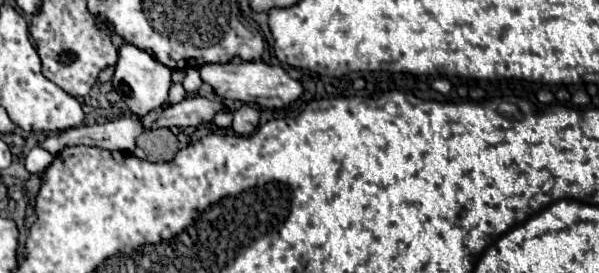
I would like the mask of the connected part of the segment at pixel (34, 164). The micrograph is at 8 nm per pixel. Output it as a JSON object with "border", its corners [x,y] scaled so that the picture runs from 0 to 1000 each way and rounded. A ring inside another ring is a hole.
{"border":[[[60,535],[60,542],[53,542],[53,549],[50,549],[50,564],[47,564],[43,615],[47,615],[50,630],[57,630],[57,637],[70,637],[70,630],[83,608],[83,593],[87,593],[87,586],[90,586],[90,571],[87,571],[87,564],[80,564],[80,549],[73,549],[73,542]]]}

